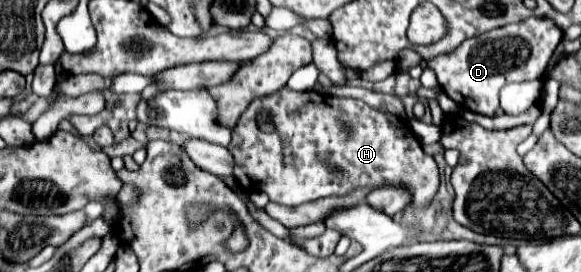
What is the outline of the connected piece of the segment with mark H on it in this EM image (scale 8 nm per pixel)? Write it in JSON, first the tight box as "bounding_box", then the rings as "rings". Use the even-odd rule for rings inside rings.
{"bounding_box":[229,87,439,207],"rings":[[[283,87],[273,95],[253,99],[233,129],[233,141],[229,143],[229,151],[235,159],[233,177],[247,193],[263,191],[269,195],[271,201],[289,207],[319,201],[325,197],[343,197],[361,187],[379,189],[385,185],[397,185],[407,189],[411,193],[409,205],[423,207],[435,199],[439,189],[439,169],[435,159],[423,153],[421,143],[403,119],[391,113],[377,111],[359,99],[341,99],[321,95],[317,91],[293,91]],[[259,109],[267,109],[269,113],[273,113],[273,133],[263,133],[257,127],[255,115]]]}

